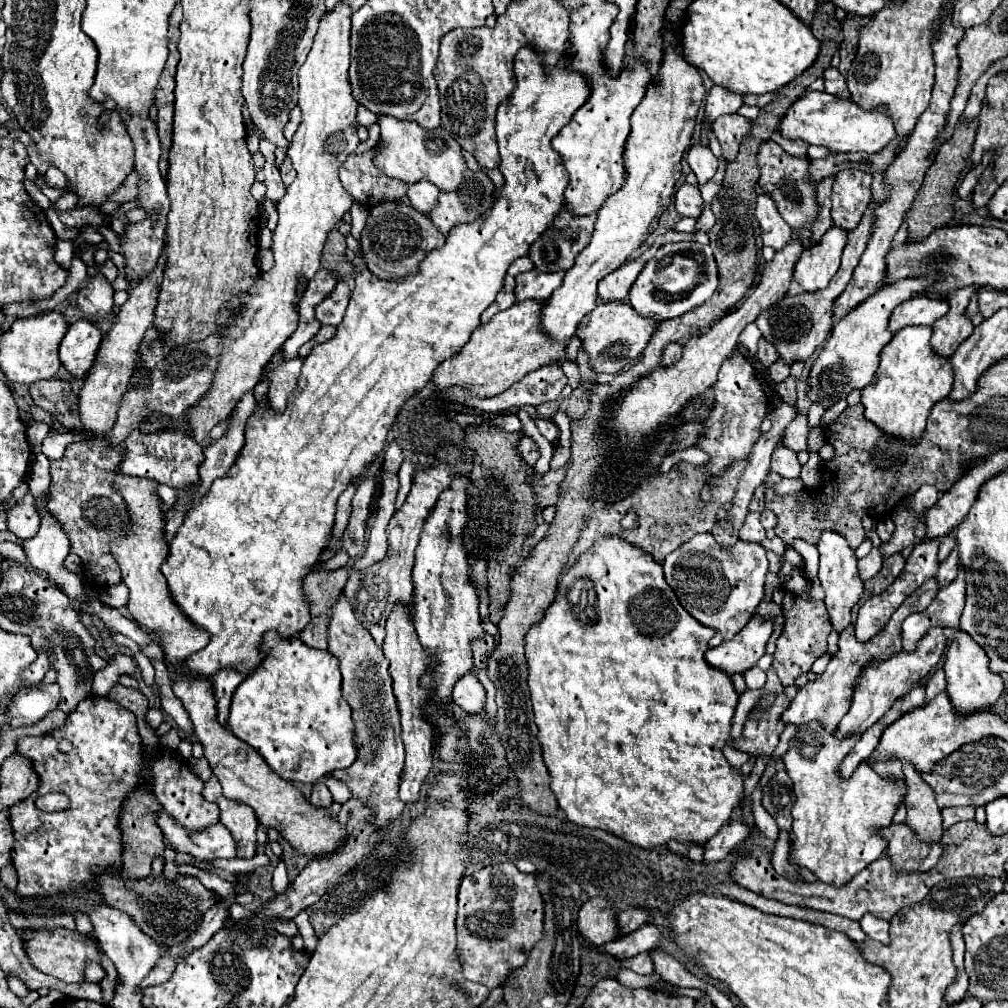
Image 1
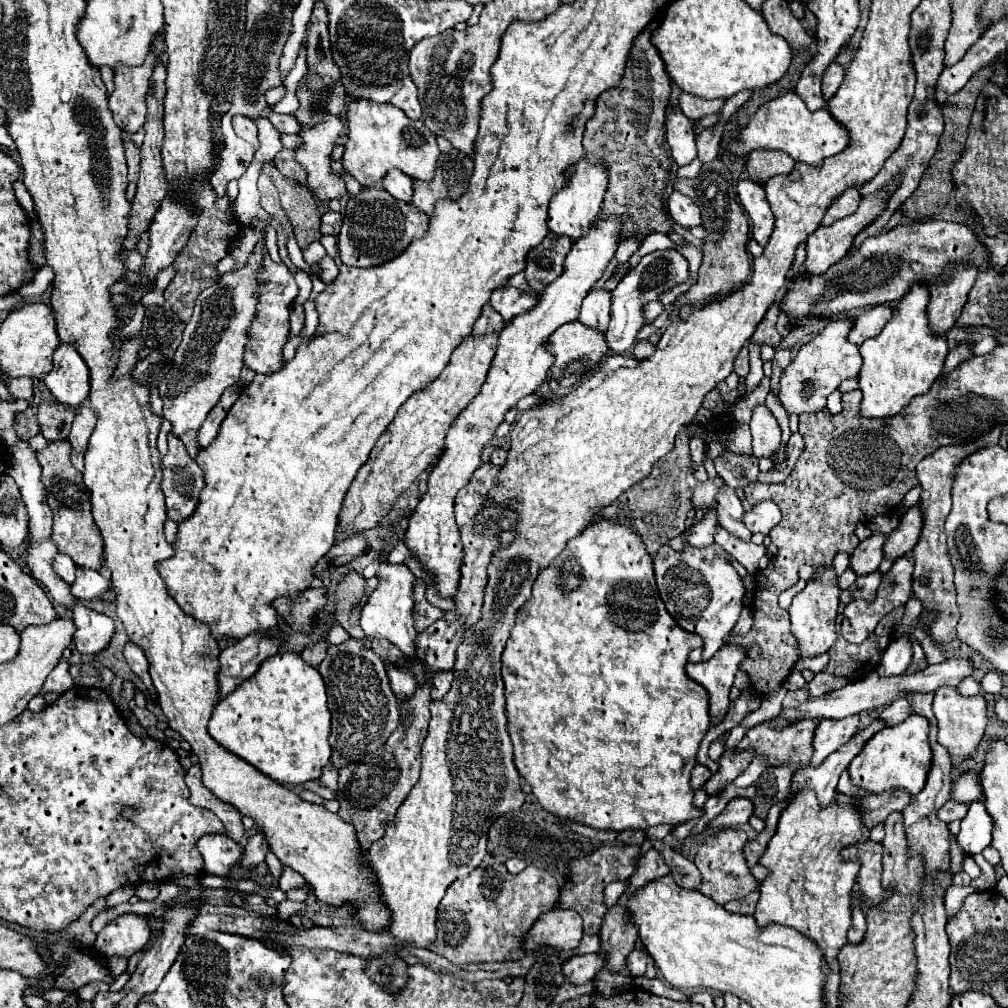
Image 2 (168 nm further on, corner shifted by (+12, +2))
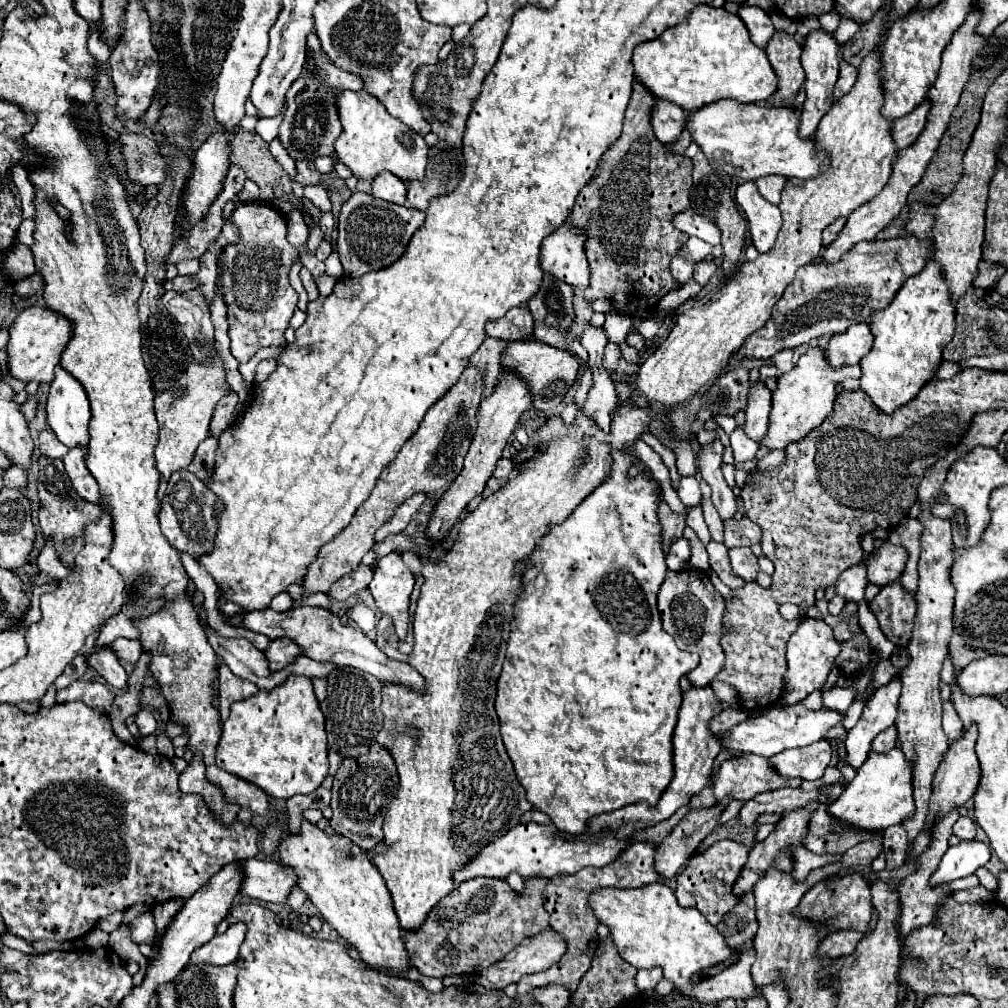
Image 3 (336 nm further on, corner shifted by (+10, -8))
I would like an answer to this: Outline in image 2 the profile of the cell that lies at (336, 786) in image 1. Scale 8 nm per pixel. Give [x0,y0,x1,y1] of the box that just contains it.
[321,762,337,790]

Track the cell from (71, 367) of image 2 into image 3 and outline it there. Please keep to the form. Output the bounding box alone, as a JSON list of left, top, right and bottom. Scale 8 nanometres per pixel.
[47,368,91,446]

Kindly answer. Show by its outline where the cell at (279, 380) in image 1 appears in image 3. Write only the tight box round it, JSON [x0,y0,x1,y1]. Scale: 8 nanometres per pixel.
[219,202,297,362]

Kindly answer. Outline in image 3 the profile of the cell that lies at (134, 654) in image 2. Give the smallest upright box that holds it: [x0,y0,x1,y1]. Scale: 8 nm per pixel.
[111,638,141,674]

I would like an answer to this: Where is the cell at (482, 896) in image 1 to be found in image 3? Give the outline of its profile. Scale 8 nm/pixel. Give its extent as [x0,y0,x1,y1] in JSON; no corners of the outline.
[405,878,549,978]

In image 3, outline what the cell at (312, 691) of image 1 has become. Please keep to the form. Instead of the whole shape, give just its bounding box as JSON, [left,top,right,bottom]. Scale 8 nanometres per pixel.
[217,676,327,798]

